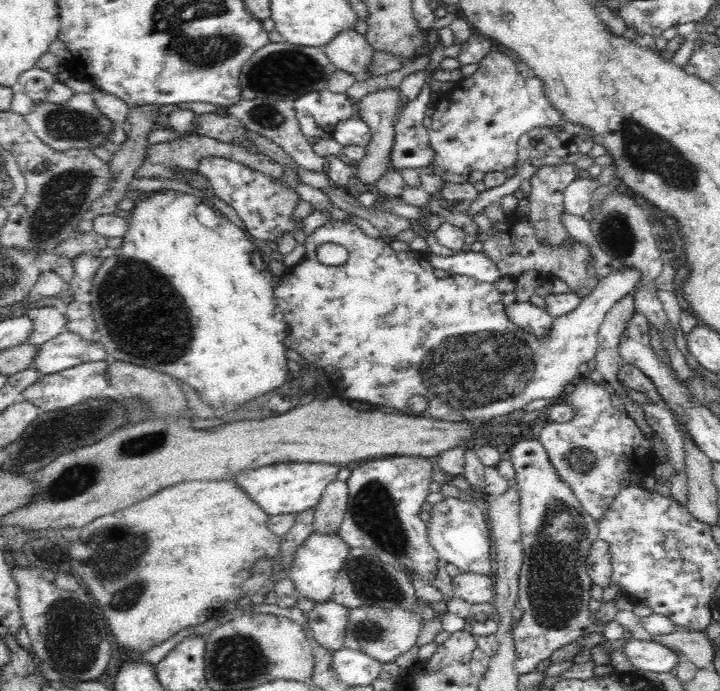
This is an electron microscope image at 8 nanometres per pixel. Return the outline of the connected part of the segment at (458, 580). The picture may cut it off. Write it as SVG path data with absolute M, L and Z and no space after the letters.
M471 572L451 578L454 596L472 604L490 603L496 594L493 575Z

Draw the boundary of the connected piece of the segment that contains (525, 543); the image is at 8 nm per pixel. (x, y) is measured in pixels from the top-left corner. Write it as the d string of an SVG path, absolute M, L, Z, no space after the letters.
M518 440L514 441L505 451L506 457L511 461L513 467L515 468L515 479L517 484L517 489L519 490L520 497L520 508L519 508L519 519L520 519L520 528L521 528L521 543L522 548L524 549L523 554L523 562L520 570L520 578L519 578L519 599L520 608L523 610L522 617L519 620L518 625L514 627L512 630L512 639L514 639L514 649L516 649L516 660L514 660L514 664L517 670L517 673L526 674L528 672L532 672L535 670L536 666L542 662L542 660L546 660L549 658L554 650L558 650L558 648L562 648L565 644L570 644L570 642L579 641L582 636L586 636L586 634L590 634L590 632L598 632L598 630L594 630L594 623L591 620L590 610L588 609L588 602L591 599L591 587L593 586L592 579L589 577L587 571L587 556L592 543L598 539L597 534L599 531L597 520L594 517L587 514L586 511L583 510L582 505L579 503L579 500L574 495L573 490L566 484L566 482L560 479L560 475L556 472L554 465L550 462L549 455L546 453L544 446L538 440Z

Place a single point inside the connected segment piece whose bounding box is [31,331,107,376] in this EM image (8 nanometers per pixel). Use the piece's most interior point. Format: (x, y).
(67, 350)

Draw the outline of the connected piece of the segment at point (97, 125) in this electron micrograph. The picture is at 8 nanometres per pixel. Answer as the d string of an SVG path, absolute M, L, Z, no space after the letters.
M74 93L68 102L54 104L46 100L35 104L34 110L25 117L32 132L44 144L54 151L62 152L70 149L93 150L96 146L106 146L114 123L100 114L96 108L92 93Z

